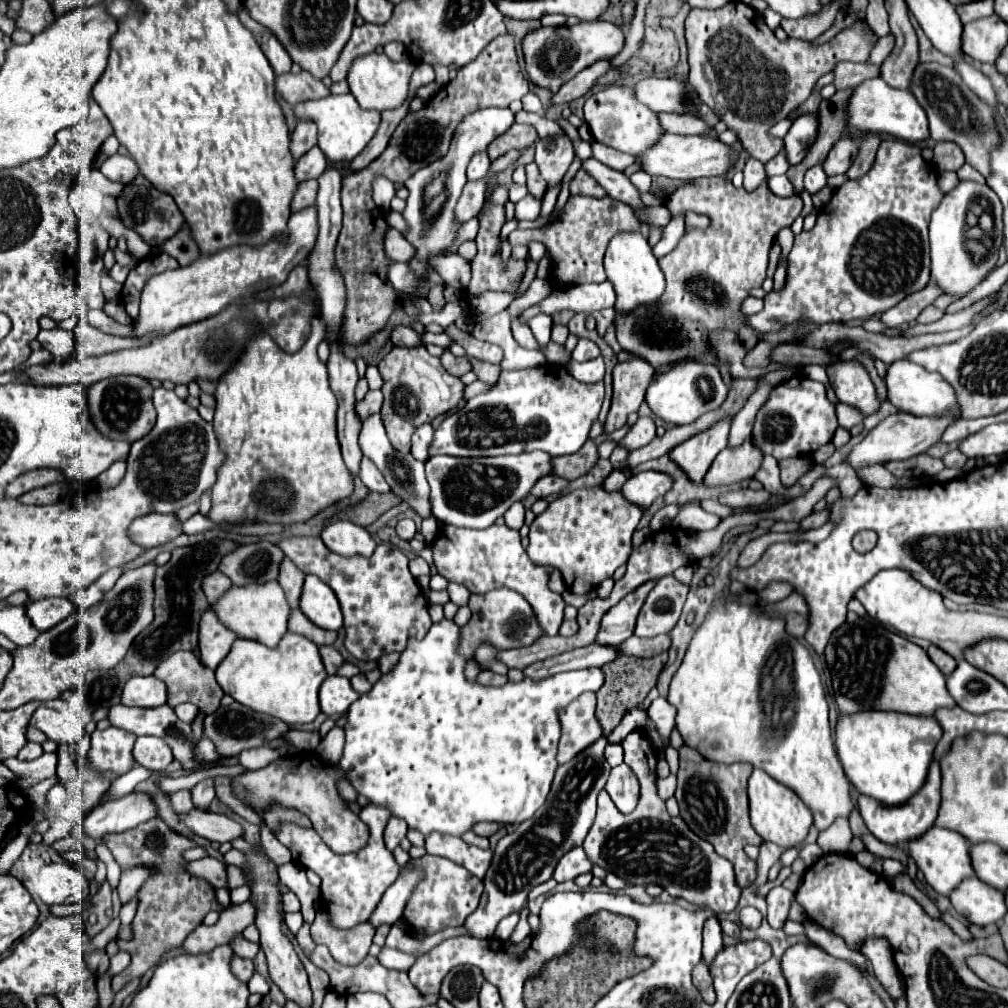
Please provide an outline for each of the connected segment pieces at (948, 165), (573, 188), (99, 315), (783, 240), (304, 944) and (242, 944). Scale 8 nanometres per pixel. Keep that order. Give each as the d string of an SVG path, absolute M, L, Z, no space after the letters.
M938 141L934 145L934 165L938 171L958 171L964 165L964 153L956 143Z
M578 171L576 173L576 177L572 179L572 183L570 183L570 193L572 195L578 195L578 193L582 193L582 195L592 195L592 197L604 197L606 193L604 193L604 189L600 189L600 185L590 177L590 175L584 175L584 171Z
M90 311L88 319L90 319L92 327L96 327L96 329L100 329L104 333L110 333L110 335L128 337L128 335L134 333L134 325L120 325L114 319L110 319L104 311Z
M782 227L780 231L778 231L778 243L780 243L780 247L782 247L782 255L780 255L780 259L784 259L788 253L790 253L790 249L792 249L792 241L794 241L794 233L792 233L792 229L790 227Z
M304 921L302 929L296 933L296 941L298 941L302 953L304 953L306 957L310 957L312 951L314 951L314 947L316 947L316 943L314 943L314 939L312 939L312 935L310 935L310 923Z
M242 934L237 935L229 945L234 949L234 953L236 953L238 957L244 957L244 959L254 959L256 953L258 953L258 949L260 949L259 944L244 939Z

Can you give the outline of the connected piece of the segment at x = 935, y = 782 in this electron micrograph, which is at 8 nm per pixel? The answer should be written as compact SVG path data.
M936 761L932 763L932 775L928 775L928 787L924 787L924 791L918 791L916 797L908 799L908 803L900 807L884 807L882 803L868 799L866 795L858 797L858 811L866 827L876 839L888 845L906 845L912 839L918 839L920 835L924 835L934 825L938 809L940 809L940 765Z

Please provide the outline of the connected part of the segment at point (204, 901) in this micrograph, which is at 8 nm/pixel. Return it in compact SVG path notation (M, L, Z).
M150 819L122 833L112 833L108 835L108 839L104 839L104 843L108 845L108 849L112 851L114 859L120 863L122 869L146 863L154 863L160 867L160 871L152 875L138 891L140 903L138 903L138 913L132 921L134 929L134 939L132 939L134 951L130 951L132 963L112 979L112 993L118 993L128 981L142 977L152 965L156 965L164 951L180 947L186 935L194 931L196 925L202 923L208 911L212 909L222 911L224 907L216 903L214 887L208 881L196 879L184 871L186 861L182 859L182 851L196 847L196 843L174 833L160 819Z

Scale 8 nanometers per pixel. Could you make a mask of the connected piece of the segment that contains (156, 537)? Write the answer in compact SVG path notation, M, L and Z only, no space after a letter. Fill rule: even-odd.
M148 513L134 519L128 527L128 537L140 547L158 547L182 533L176 515Z

